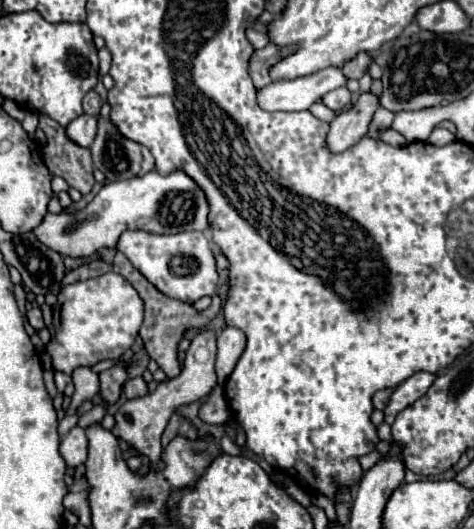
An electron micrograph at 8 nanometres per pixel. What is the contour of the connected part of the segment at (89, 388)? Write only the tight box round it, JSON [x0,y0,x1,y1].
[68,368,100,414]

